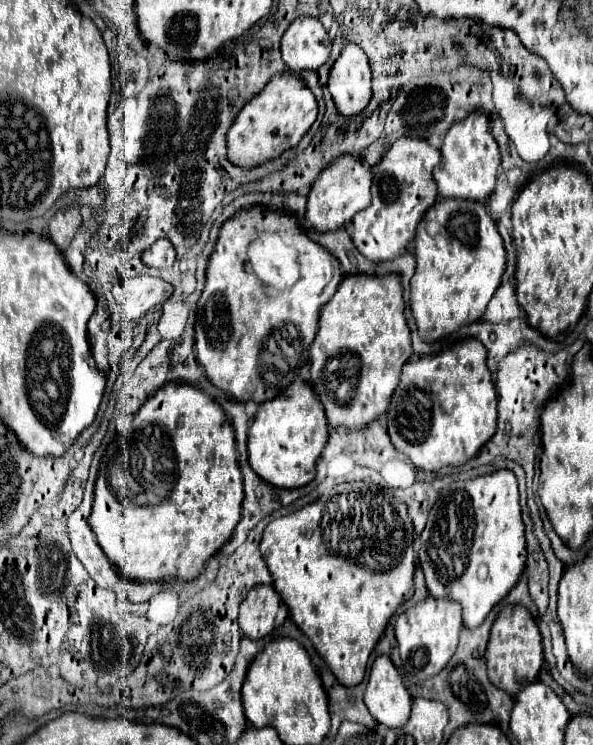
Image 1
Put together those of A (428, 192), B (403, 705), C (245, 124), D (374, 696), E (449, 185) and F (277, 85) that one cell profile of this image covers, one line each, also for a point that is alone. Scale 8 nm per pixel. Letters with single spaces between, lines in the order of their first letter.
A
B D
C F
E

